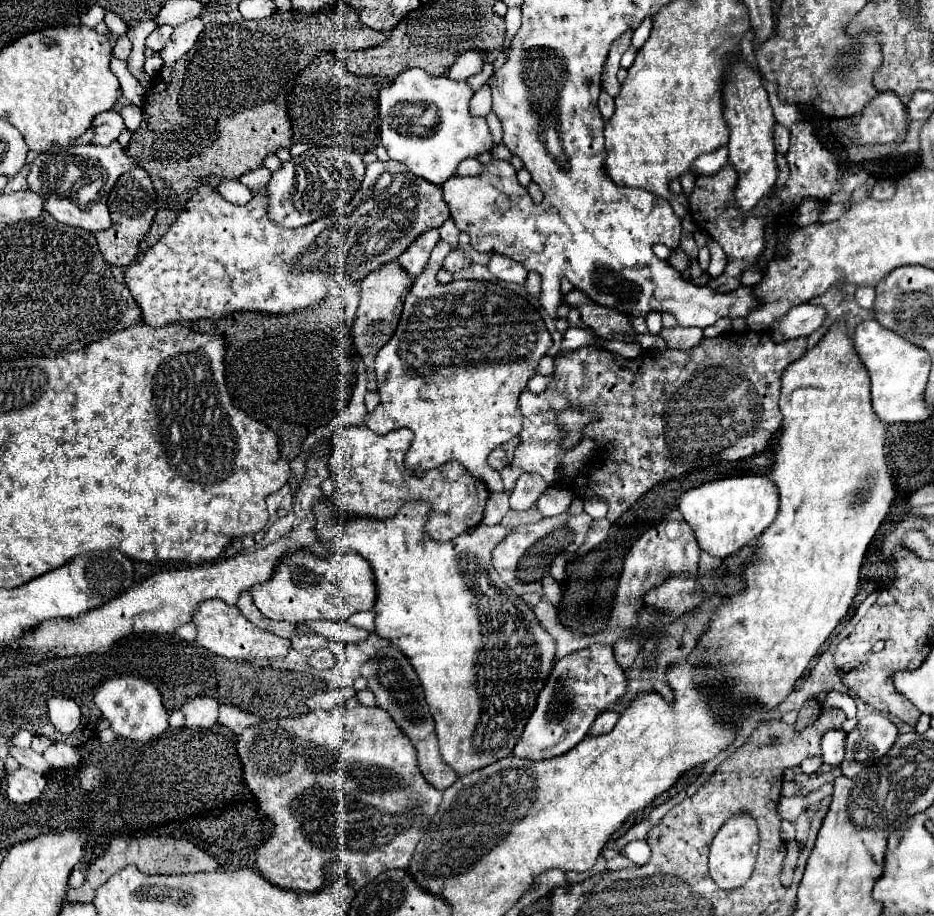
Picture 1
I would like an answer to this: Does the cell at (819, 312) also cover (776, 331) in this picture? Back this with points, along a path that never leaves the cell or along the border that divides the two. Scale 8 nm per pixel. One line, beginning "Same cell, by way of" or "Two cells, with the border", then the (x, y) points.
Same cell, by way of (793, 320)

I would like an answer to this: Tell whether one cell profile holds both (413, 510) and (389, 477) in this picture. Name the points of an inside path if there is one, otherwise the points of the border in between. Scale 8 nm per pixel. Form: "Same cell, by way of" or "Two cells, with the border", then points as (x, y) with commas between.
Two cells, with the border (386, 519), (394, 517), (399, 512), (402, 504), (405, 504), (407, 501), (426, 501), (432, 509), (424, 528), (426, 535)

